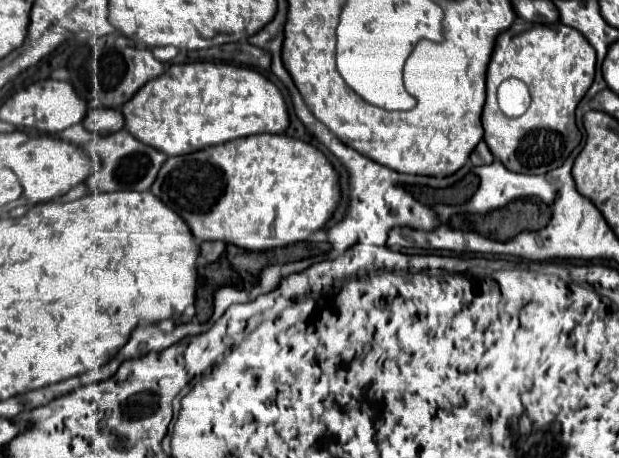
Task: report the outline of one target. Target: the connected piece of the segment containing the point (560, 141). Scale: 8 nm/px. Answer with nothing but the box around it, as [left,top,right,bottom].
[481,23,595,175]

